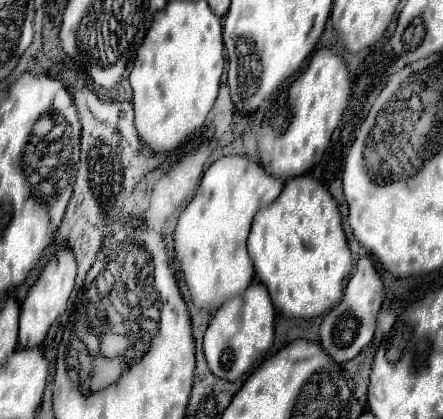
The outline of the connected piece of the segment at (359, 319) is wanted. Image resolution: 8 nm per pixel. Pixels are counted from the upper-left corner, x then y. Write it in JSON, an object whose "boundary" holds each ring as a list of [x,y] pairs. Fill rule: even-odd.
{"boundary":[[[363,257],[357,263],[357,269],[353,271],[351,279],[347,281],[341,303],[323,317],[323,323],[319,327],[321,347],[327,351],[327,355],[333,361],[345,363],[345,361],[353,359],[373,339],[375,321],[377,321],[377,313],[381,309],[381,303],[383,303],[383,281],[381,281],[379,273],[375,271],[373,261]]]}

